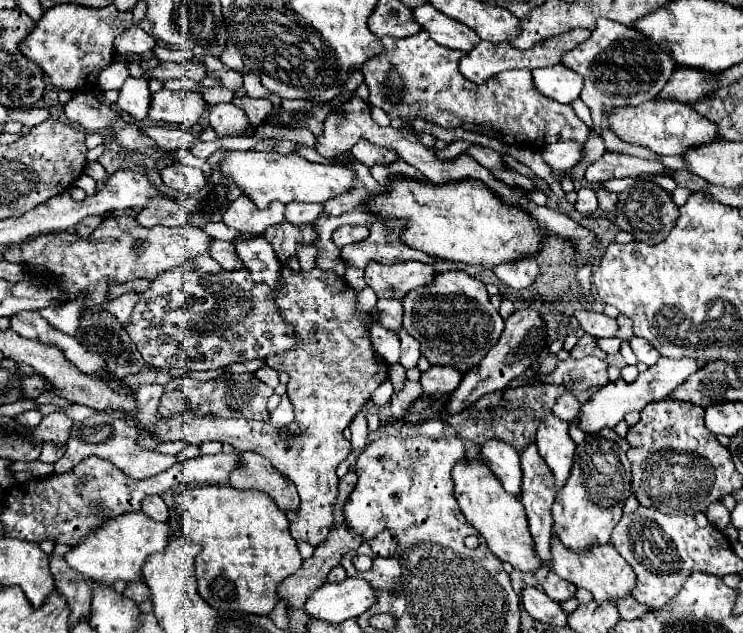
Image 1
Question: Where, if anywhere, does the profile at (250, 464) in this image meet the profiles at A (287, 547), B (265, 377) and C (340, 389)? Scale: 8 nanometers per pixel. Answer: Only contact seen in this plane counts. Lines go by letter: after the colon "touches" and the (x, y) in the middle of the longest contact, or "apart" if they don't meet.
A: touches (266, 494)
B: apart
C: touches (282, 474)

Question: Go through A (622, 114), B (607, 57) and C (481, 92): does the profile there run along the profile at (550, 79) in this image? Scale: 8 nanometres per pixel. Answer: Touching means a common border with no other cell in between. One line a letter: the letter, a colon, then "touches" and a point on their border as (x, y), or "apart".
A: apart
B: touches (578, 74)
C: touches (544, 94)

